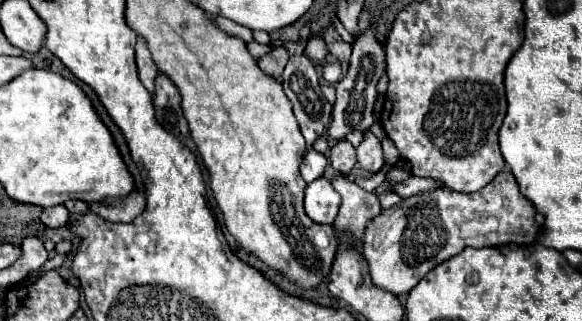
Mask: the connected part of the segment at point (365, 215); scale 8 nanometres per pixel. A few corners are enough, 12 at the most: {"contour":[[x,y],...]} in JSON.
{"contour":[[344,176],[332,178],[342,196],[332,224],[336,252],[362,250],[366,226],[382,206]]}

